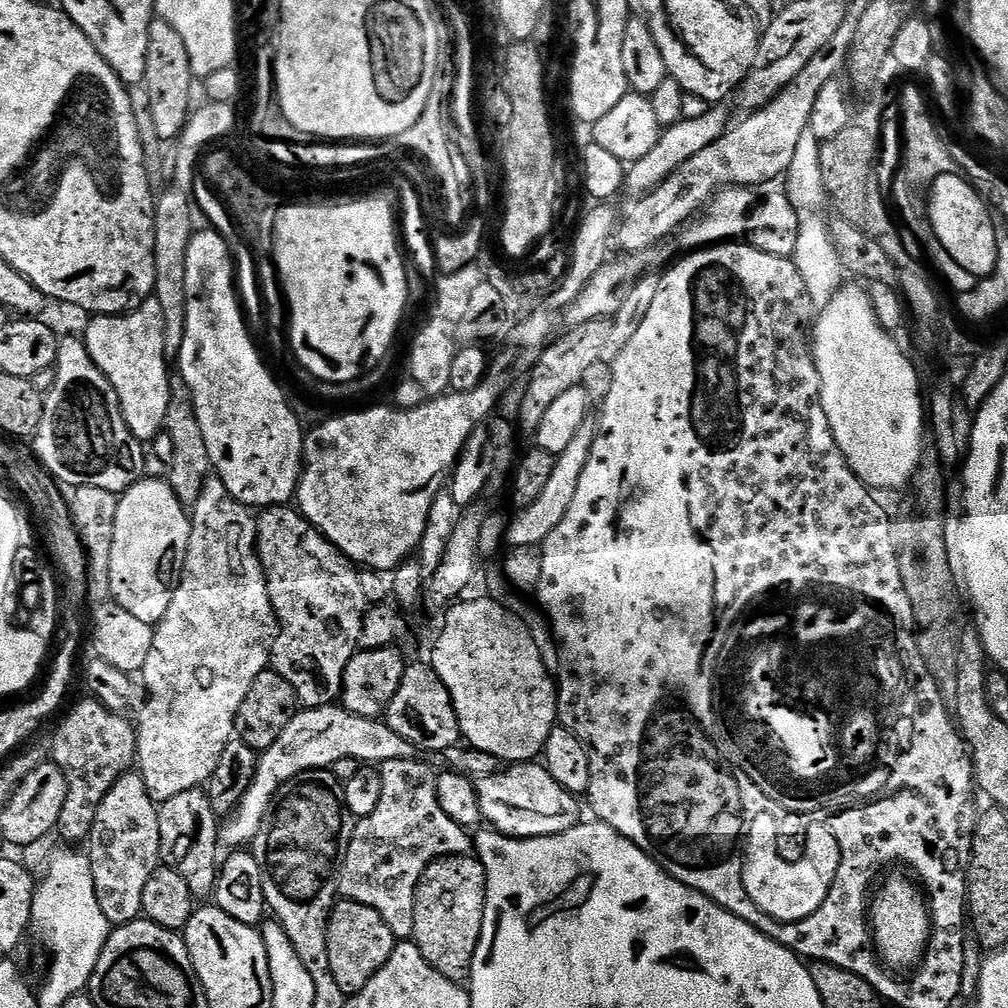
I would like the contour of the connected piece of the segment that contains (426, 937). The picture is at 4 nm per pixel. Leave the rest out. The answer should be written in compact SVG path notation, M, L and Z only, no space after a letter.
M464 856L446 858L430 865L416 888L412 907L411 939L429 967L453 982L469 979L486 906L484 867L475 858L466 859Z

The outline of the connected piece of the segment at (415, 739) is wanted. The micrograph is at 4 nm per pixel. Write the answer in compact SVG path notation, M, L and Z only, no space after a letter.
M427 663L405 667L398 694L388 704L386 723L398 738L419 751L421 748L424 752L444 752L462 740L450 690L446 690L442 678Z

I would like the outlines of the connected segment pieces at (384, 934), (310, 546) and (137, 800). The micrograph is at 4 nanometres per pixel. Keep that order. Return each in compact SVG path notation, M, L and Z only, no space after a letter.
M352 904L352 920L340 920L340 934L325 934L326 972L331 983L345 997L355 996L368 985L374 974L378 974L378 970L382 970L397 943L396 937L377 912L361 904Z
M273 506L259 513L256 520L256 555L260 557L260 569L264 571L268 597L278 625L278 635L270 653L271 667L288 688L296 688L299 684L304 688L320 688L324 684L326 695L339 697L346 666L360 648L364 614L370 607L370 601L364 597L364 584L356 573L359 571L292 506Z
M132 770L123 776L117 775L116 784L96 806L92 816L92 828L86 837L86 855L93 875L93 890L96 905L112 926L130 924L141 915L142 890L146 890L146 882L150 882L152 873L157 871L159 860L159 832L156 826L157 805L144 789L144 780L139 771Z

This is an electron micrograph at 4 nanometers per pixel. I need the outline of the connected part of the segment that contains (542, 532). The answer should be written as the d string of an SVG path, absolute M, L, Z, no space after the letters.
M587 420L576 432L566 450L556 456L554 471L547 479L546 486L539 492L538 498L521 507L518 510L520 512L511 520L509 526L507 523L504 530L504 540L506 544L509 543L509 547L520 547L522 545L537 547L549 536L550 531L562 522L566 510L570 508L570 503L574 500L575 491L578 488L578 479L581 477L582 470L585 469L585 461L589 458L589 450L592 448L595 437L595 423Z

